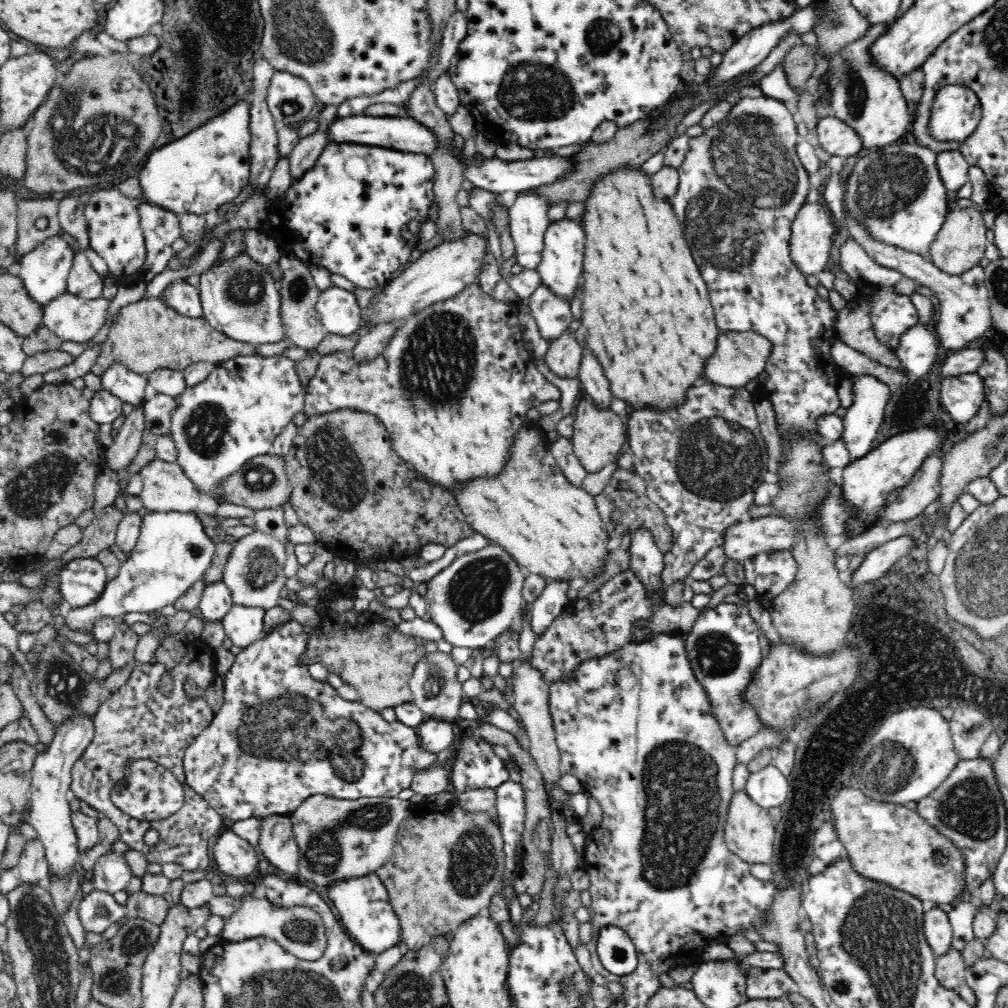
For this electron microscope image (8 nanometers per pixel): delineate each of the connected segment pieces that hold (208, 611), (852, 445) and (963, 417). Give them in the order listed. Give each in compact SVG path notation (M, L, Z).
M221 580L205 585L199 602L198 609L206 622L221 622L234 606L230 591Z
M863 375L860 378L851 378L854 384L854 404L847 408L843 419L843 441L850 455L850 463L860 461L865 458L875 445L880 441L878 438L878 430L882 426L882 416L885 406L888 403L888 398L891 398L890 388L884 385L883 381L877 378Z
M978 372L941 378L943 405L958 423L966 424L985 397L985 382Z

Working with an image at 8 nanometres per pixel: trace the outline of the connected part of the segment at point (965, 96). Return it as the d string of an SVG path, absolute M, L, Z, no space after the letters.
M946 85L930 103L926 133L938 142L964 142L975 132L980 117L981 104L973 90Z

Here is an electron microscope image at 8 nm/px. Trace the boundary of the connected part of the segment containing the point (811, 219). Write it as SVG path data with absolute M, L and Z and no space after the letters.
M823 199L806 201L799 209L796 218L792 221L790 237L790 256L794 259L796 267L808 276L818 274L826 269L829 260L830 248L834 242L834 236L839 231L832 212L827 208Z

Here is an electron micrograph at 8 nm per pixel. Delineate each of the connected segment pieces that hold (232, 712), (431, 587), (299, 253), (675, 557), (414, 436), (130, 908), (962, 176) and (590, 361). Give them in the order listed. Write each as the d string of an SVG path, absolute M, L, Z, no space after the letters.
M290 619L288 622L280 623L278 626L263 631L252 644L245 646L235 654L234 664L223 678L224 698L222 706L215 711L206 725L196 738L187 746L183 756L183 769L188 786L204 797L204 800L220 814L227 824L234 824L241 820L252 817L272 817L275 815L291 816L299 810L299 807L310 796L323 794L338 800L358 800L358 798L396 798L402 790L411 788L414 776L414 768L424 768L432 763L436 754L426 754L419 749L418 728L406 726L406 724L396 720L388 722L382 713L374 712L366 704L356 701L349 701L340 697L340 693L327 680L317 680L310 675L308 667L302 663L302 656L305 656L306 646L308 646L308 632L297 620Z
M488 543L477 551L457 556L427 581L426 601L430 620L440 628L442 638L452 647L480 649L508 630L510 620L527 603L522 589L525 569L501 546Z
M328 141L314 167L294 179L282 196L268 198L267 216L256 229L275 240L283 254L292 254L307 267L321 266L344 276L355 287L370 290L391 279L422 241L420 228L429 220L428 209L435 200L434 174L433 162L423 154Z
M700 381L700 384L696 384L696 386L694 384L688 386L682 402L676 404L676 406L670 406L666 410L659 410L654 406L642 406L642 408L636 408L636 410L629 408L625 433L627 434L626 448L630 451L631 456L634 457L635 474L645 482L647 497L665 514L667 525L670 526L672 531L671 547L668 552L663 554L664 572L662 581L664 581L664 587L667 588L671 582L687 578L692 566L698 560L704 558L706 552L720 544L726 530L732 524L737 524L740 516L750 506L754 505L755 490L764 483L764 476L768 473L768 448L760 433L760 420L756 417L754 403L748 390L745 387L729 388L703 381Z
M477 283L467 284L452 298L435 302L423 308L418 314L412 315L404 326L400 326L394 332L394 336L390 338L385 350L375 360L367 362L365 365L360 365L346 352L334 352L320 358L316 375L309 382L305 393L303 412L307 416L330 413L338 409L354 409L375 414L386 427L392 446L395 452L399 454L399 457L409 464L410 468L422 474L426 479L444 485L450 492L460 481L472 480L472 478L486 478L486 476L498 474L506 464L507 452L518 427L528 422L524 414L531 408L537 408L542 402L549 400L560 402L562 395L561 389L557 388L551 381L548 381L546 376L536 369L530 352L524 348L518 313L518 307L514 302L494 299L492 295L484 292Z
M140 891L128 895L125 907L128 916L161 925L168 916L170 903L162 895L148 895Z
M942 151L936 153L935 163L942 184L946 190L954 192L960 186L969 182L968 167L964 156L958 151Z
M584 350L578 380L580 380L582 389L590 397L590 402L594 403L596 408L611 410L617 398L612 393L609 380L604 376L600 363L594 355L590 354L590 350Z

